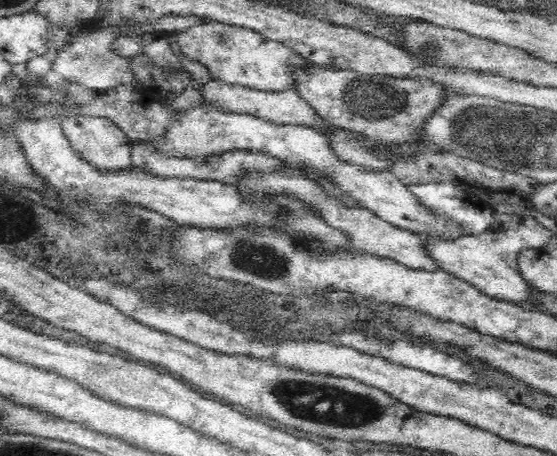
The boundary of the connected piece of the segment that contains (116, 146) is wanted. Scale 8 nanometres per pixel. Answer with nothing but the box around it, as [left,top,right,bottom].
[62,114,133,172]

